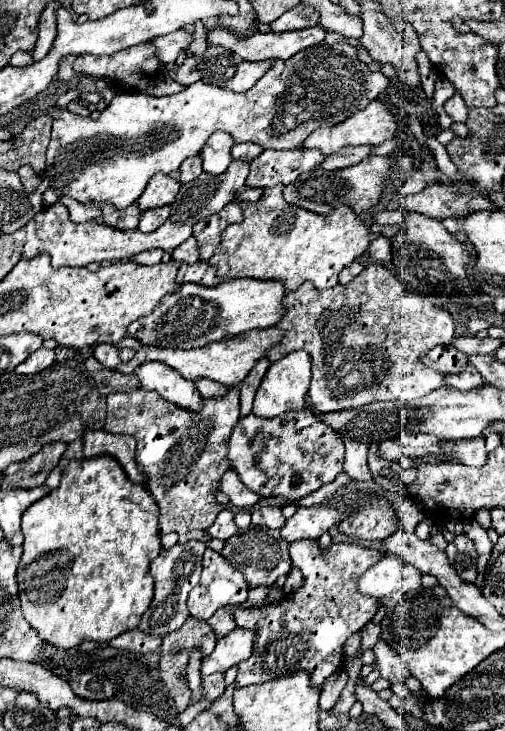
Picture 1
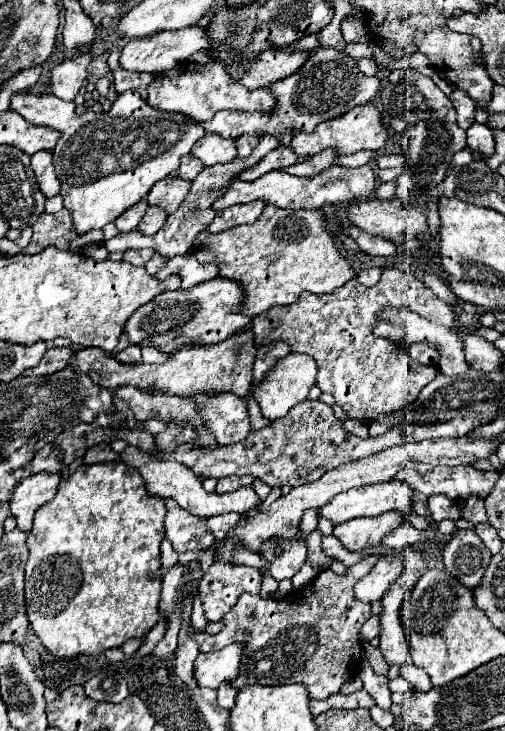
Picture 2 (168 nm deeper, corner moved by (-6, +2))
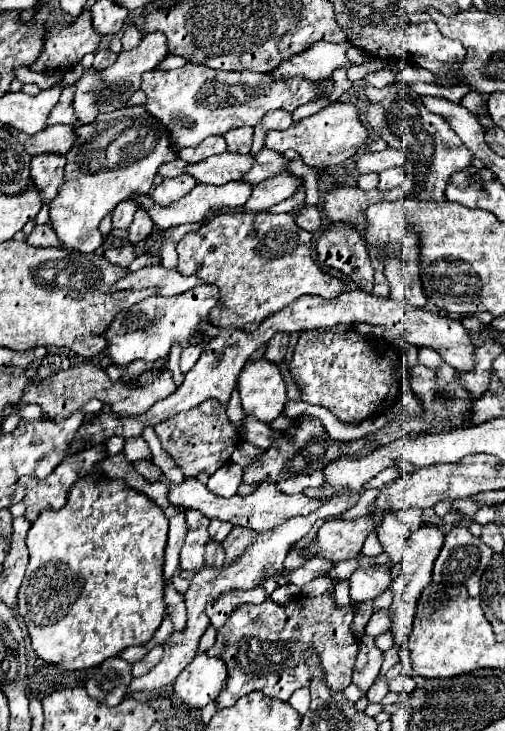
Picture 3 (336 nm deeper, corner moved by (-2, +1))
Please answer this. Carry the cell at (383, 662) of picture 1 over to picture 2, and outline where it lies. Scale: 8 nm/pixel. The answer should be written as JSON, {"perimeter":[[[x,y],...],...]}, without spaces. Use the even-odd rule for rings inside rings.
{"perimeter":[[[406,570],[404,576],[398,578],[396,586],[392,586],[392,590],[388,590],[388,594],[384,594],[384,598],[382,598],[384,610],[380,614],[380,624],[382,624],[380,650],[382,650],[382,656],[388,662],[388,666],[394,666],[394,664],[404,666],[410,662],[408,636],[402,626],[400,608],[408,596],[408,592],[414,588],[416,580],[418,580],[418,574]]]}

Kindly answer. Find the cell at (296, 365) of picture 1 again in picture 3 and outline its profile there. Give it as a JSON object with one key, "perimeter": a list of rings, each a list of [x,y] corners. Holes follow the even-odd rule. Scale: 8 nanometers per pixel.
{"perimeter":[[[268,359],[248,361],[244,365],[238,377],[238,393],[244,411],[264,423],[282,415],[288,401],[280,367]]]}

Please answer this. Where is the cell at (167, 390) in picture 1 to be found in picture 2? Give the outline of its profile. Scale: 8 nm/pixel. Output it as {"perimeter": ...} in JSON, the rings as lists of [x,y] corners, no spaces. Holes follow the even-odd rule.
{"perimeter":[[[190,394],[188,398],[196,404],[198,416],[220,446],[240,442],[252,430],[246,402],[236,394]]]}

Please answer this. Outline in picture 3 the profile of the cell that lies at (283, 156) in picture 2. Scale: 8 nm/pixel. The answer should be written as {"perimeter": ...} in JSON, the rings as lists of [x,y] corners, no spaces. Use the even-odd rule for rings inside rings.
{"perimeter":[[[226,151],[222,155],[214,155],[200,163],[188,165],[186,173],[200,183],[222,185],[228,181],[240,181],[250,167],[252,167],[252,155],[236,155]]]}

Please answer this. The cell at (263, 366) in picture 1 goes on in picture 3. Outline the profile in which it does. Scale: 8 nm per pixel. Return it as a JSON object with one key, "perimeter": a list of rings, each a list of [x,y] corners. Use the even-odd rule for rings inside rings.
{"perimeter":[[[276,333],[270,341],[268,341],[268,349],[266,349],[266,359],[270,359],[272,363],[282,363],[288,351],[288,341],[290,335],[288,333]]]}

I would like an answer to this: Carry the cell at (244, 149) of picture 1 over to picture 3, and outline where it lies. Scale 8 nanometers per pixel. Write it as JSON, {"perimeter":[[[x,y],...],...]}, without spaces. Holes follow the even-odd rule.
{"perimeter":[[[238,127],[224,135],[228,151],[232,153],[250,153],[252,147],[252,127]]]}

